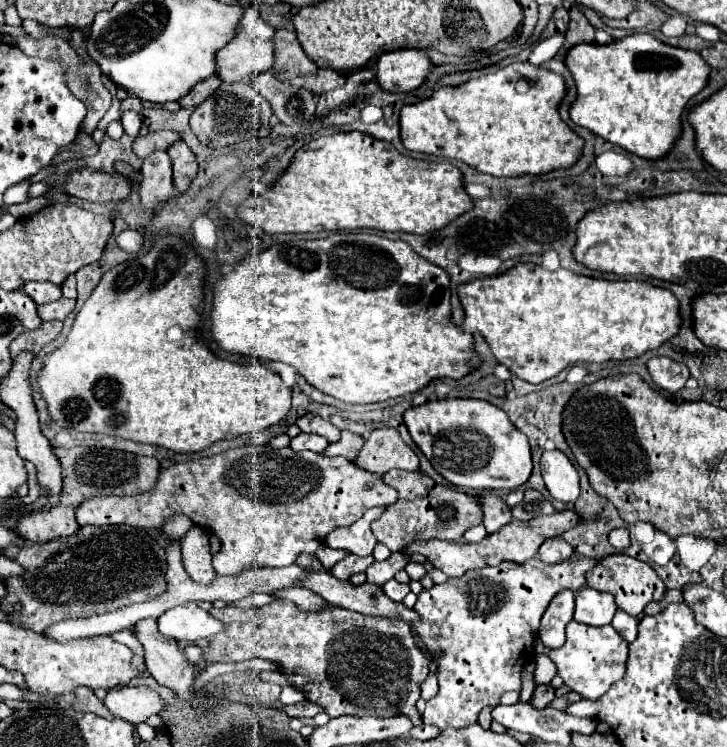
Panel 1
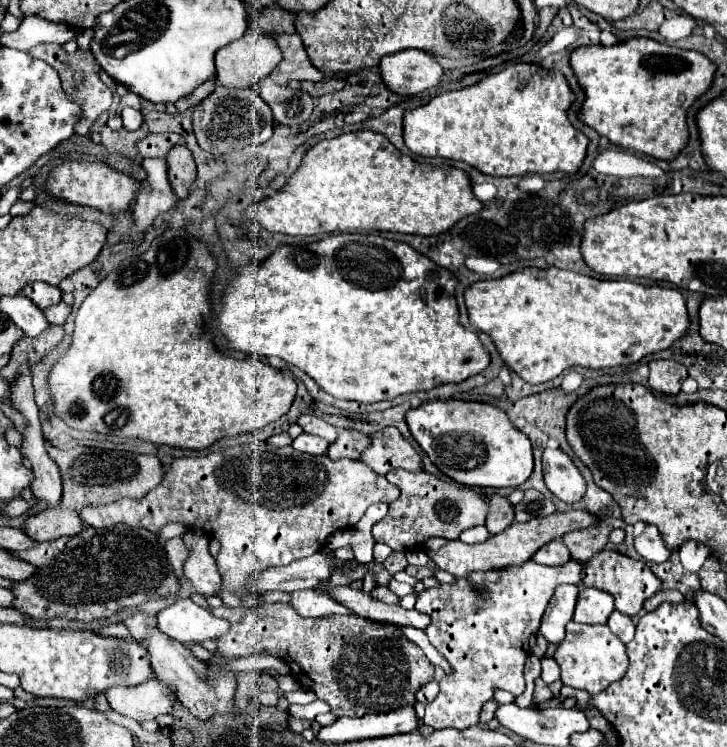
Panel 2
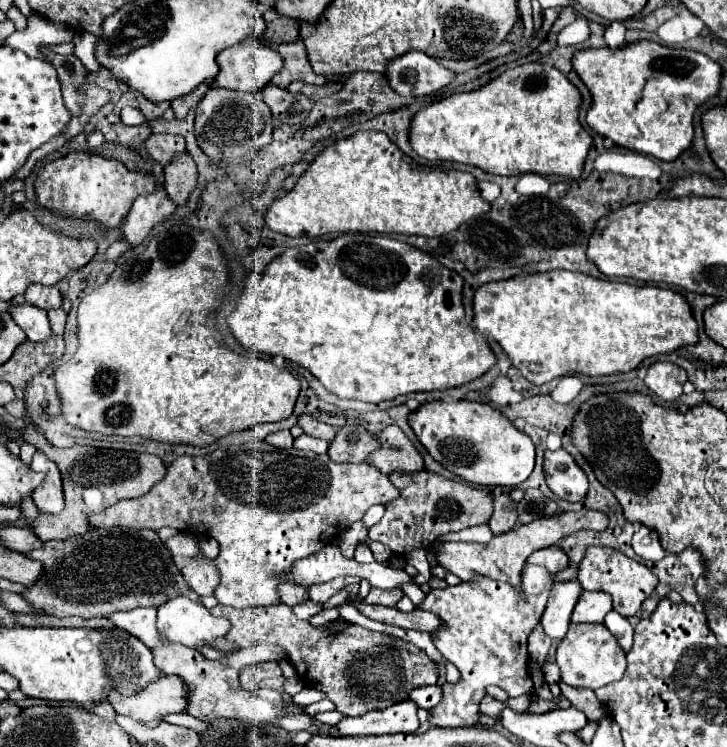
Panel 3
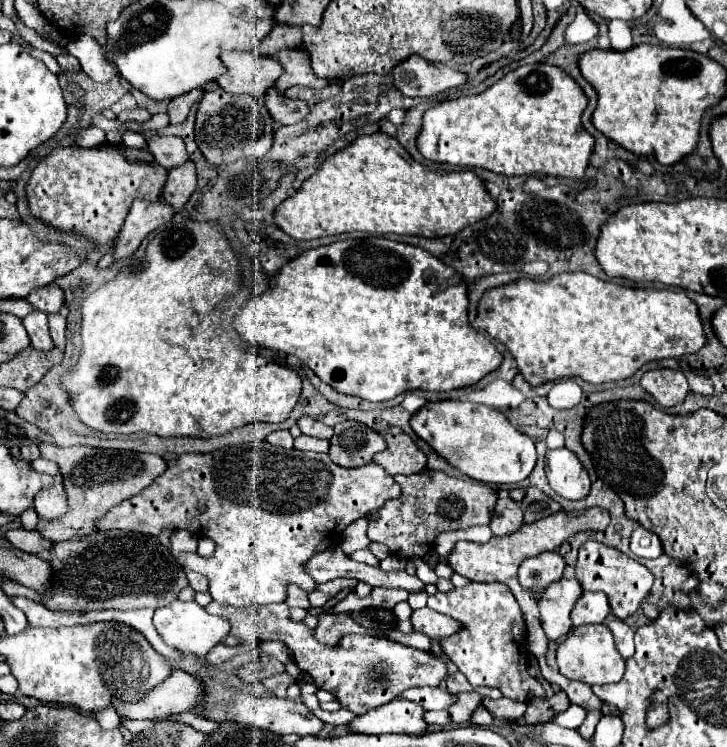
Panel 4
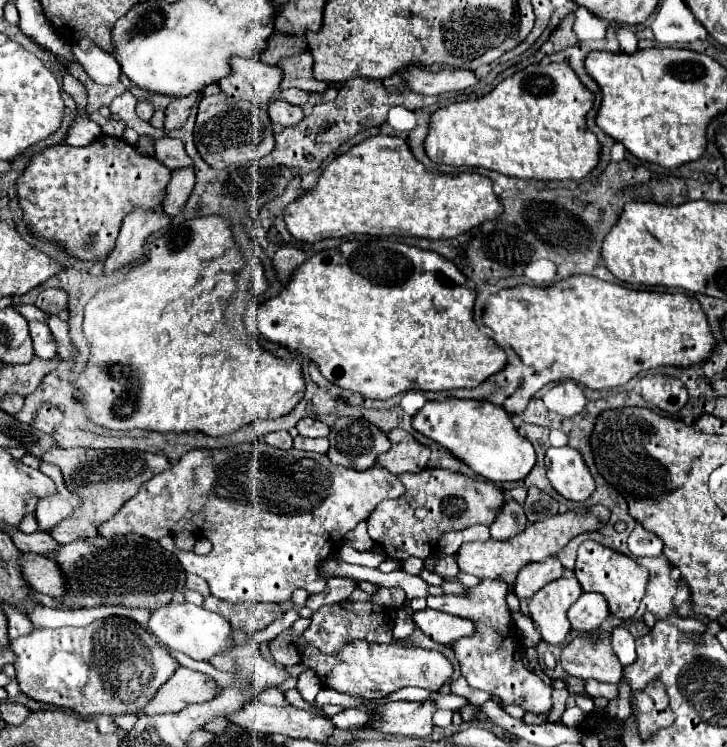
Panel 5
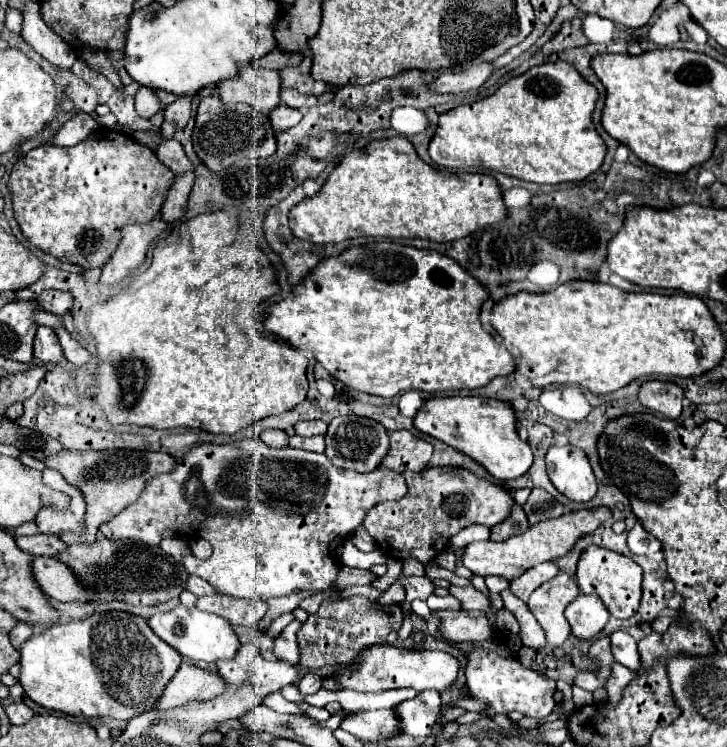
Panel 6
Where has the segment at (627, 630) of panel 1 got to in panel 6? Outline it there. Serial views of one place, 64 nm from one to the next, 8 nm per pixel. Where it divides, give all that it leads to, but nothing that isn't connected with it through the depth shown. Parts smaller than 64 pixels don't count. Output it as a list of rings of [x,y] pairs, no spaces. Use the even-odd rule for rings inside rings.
[[[616,630],[610,638],[612,638],[614,660],[636,672],[636,668],[640,668],[640,654],[636,650],[636,640],[624,630]]]

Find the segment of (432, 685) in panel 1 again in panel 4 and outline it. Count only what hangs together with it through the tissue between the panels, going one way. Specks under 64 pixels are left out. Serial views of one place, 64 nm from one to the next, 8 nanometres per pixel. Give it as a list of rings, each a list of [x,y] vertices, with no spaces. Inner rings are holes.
[[[428,686],[408,688],[408,690],[404,690],[400,694],[400,698],[418,702],[426,710],[446,710],[448,706],[452,706],[456,702],[454,694],[450,694],[448,690],[444,690],[444,688],[428,688]]]

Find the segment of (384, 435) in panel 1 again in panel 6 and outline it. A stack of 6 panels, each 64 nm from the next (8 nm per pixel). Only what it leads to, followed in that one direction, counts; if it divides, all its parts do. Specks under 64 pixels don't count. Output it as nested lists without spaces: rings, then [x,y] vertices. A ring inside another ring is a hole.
[[[408,430],[390,432],[390,450],[382,460],[382,466],[394,472],[420,472],[432,458],[432,444],[414,436]]]

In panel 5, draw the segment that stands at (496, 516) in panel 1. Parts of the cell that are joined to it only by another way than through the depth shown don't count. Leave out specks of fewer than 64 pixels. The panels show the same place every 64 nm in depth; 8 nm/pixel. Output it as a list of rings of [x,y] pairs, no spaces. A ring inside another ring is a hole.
[[[508,500],[504,508],[500,510],[496,522],[490,526],[492,540],[508,540],[516,534],[520,534],[528,526],[528,520],[524,516],[524,510],[518,502]]]

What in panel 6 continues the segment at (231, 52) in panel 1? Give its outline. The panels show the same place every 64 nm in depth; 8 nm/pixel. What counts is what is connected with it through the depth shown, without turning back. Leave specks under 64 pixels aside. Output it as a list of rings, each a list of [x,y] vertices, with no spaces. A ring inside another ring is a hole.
[[[252,64],[240,68],[240,76],[218,84],[220,100],[224,104],[250,104],[256,112],[270,114],[280,106],[280,74],[276,70],[260,70]]]

